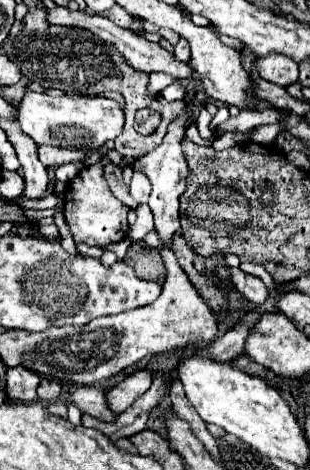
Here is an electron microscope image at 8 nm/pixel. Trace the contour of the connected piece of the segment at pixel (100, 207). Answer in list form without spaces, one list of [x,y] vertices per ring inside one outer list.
[[[94,163],[90,167],[82,167],[74,179],[68,181],[68,189],[64,193],[64,217],[72,229],[76,243],[106,247],[114,241],[122,241],[128,235],[128,207],[122,205],[110,191],[104,179],[104,163]]]

